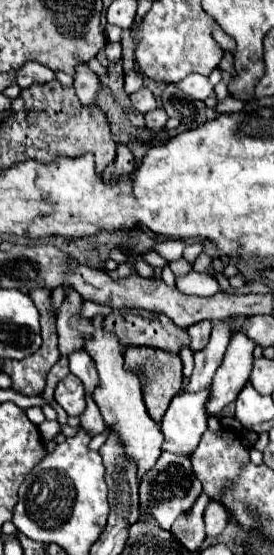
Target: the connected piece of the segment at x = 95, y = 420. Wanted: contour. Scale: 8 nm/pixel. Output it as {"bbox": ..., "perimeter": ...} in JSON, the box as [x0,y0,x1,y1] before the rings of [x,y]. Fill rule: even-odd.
{"bbox":[79,394,105,436],"perimeter":[[[87,394],[85,396],[87,400],[87,408],[85,412],[79,416],[81,418],[81,428],[85,428],[89,432],[89,436],[95,436],[95,434],[101,434],[105,430],[105,422],[101,420],[101,414],[99,414],[99,408],[95,406],[93,398]]]}

